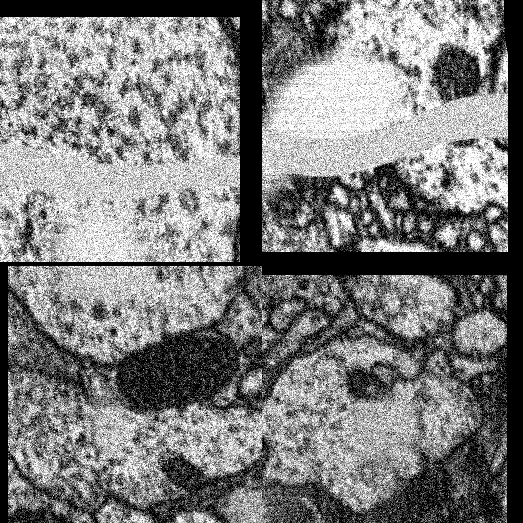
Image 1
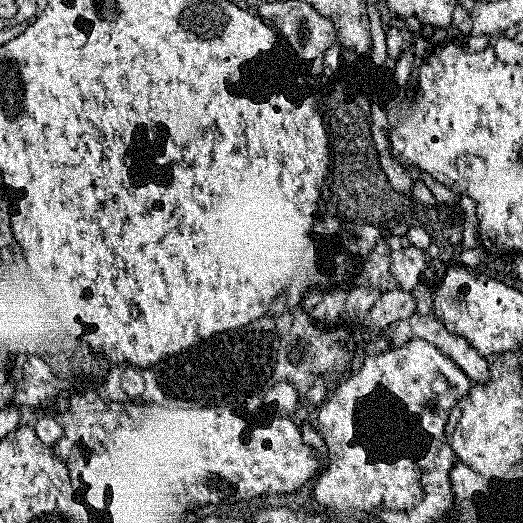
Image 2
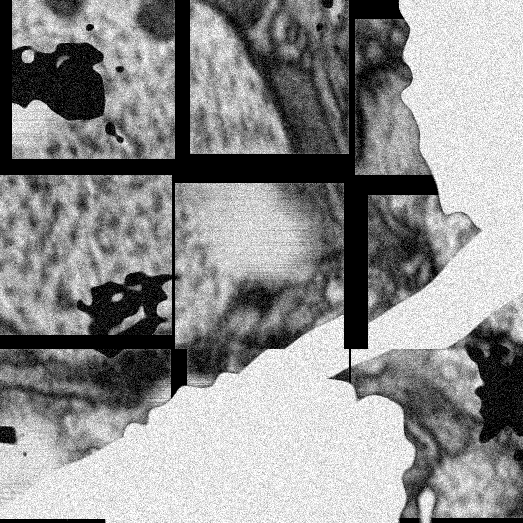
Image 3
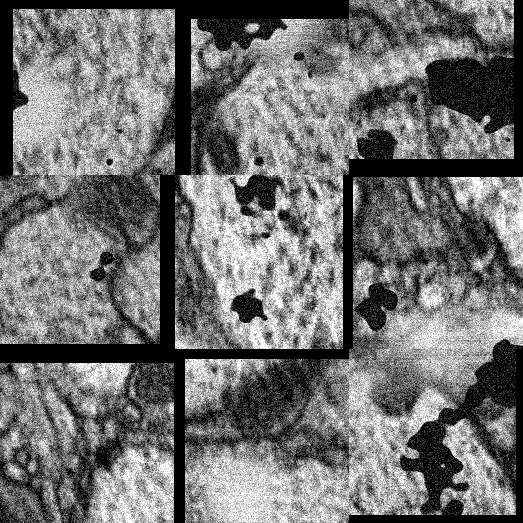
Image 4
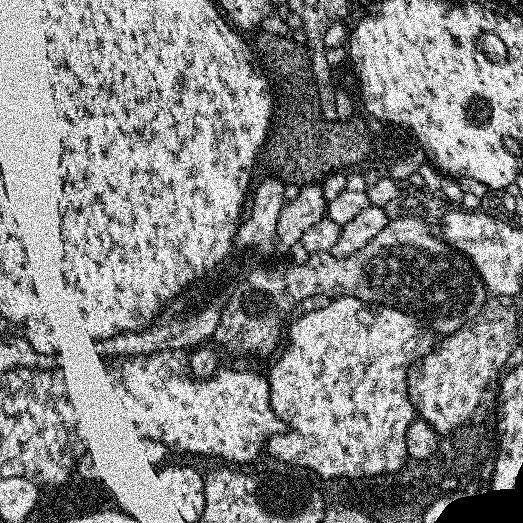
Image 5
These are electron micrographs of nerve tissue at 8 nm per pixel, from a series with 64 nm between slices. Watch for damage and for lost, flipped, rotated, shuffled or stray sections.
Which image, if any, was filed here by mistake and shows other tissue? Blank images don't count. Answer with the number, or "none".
none

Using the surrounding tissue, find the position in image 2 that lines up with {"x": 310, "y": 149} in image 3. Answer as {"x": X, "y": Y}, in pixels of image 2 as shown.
{"x": 349, "y": 149}

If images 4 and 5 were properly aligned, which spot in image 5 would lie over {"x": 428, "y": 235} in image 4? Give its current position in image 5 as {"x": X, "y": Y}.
{"x": 339, "y": 148}

